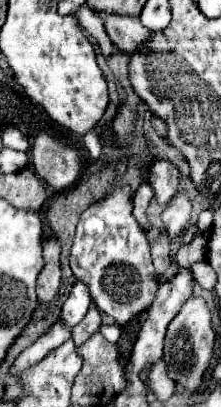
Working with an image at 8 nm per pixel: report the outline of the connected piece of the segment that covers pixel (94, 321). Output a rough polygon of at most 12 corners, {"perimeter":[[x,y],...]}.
{"perimeter":[[90,305],[86,317],[72,329],[80,347],[102,325],[98,307]]}

